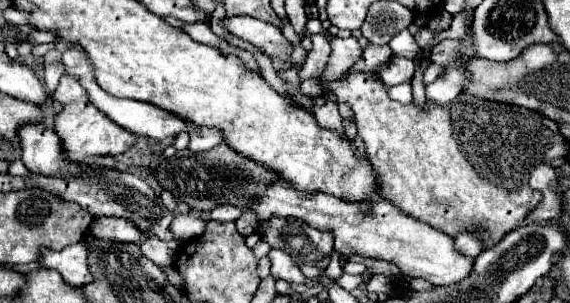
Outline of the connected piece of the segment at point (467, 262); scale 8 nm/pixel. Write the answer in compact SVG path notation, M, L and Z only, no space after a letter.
M274 184L266 190L266 194L262 198L256 198L252 208L258 212L260 220L266 220L270 218L272 214L276 216L292 216L292 218L300 218L304 222L308 222L312 228L318 228L318 230L330 230L334 234L334 248L340 252L340 254L358 254L358 256L364 256L364 258L380 258L380 260L386 260L386 262L392 262L396 264L404 276L410 276L410 278L424 278L432 284L438 284L438 286L448 286L448 284L456 284L456 282L462 282L464 278L468 278L468 274L472 272L472 266L474 266L474 258L458 252L454 248L454 240L450 236L446 236L444 232L438 232L436 228L424 224L424 222L418 222L410 216L406 216L402 210L398 210L396 206L392 206L390 202L386 200L376 200L374 202L374 208L370 210L362 210L362 204L358 202L344 202L332 194L300 194L296 192L294 188L288 188L288 186L280 186L280 184Z

